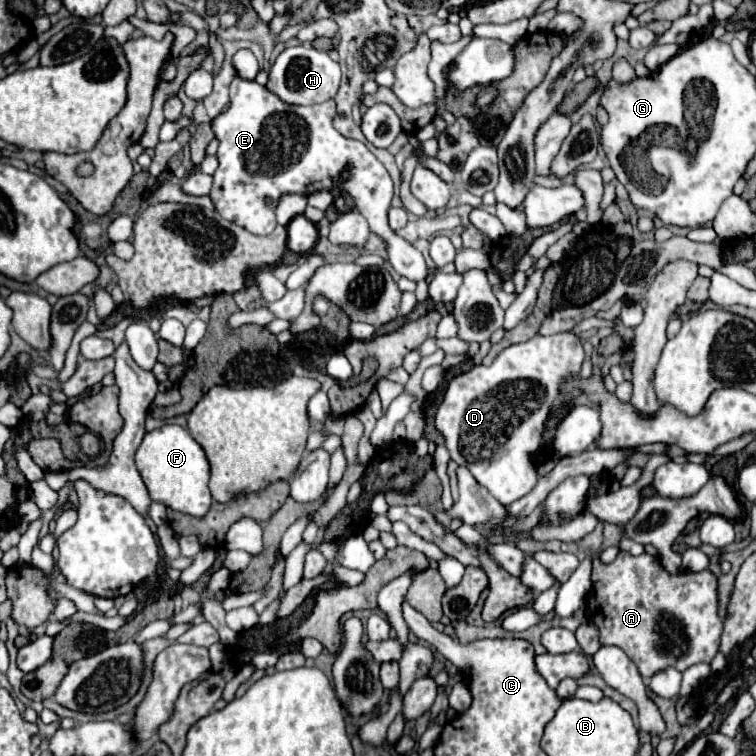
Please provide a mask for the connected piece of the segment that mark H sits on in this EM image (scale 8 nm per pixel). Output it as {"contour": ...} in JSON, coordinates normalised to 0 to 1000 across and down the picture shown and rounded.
{"contour":[[[403,56],[388,63],[377,63],[366,74],[356,95],[353,116],[380,138],[422,138],[438,132],[446,124],[448,108],[451,108],[448,85],[440,82],[433,69],[417,66],[409,56]]]}

